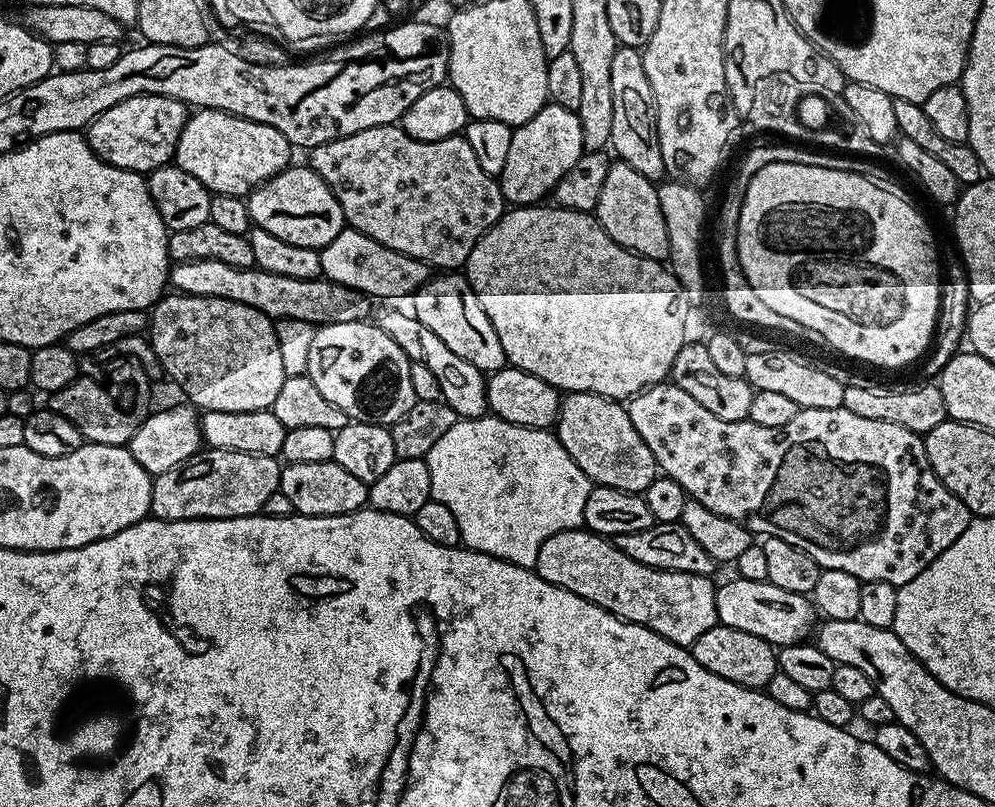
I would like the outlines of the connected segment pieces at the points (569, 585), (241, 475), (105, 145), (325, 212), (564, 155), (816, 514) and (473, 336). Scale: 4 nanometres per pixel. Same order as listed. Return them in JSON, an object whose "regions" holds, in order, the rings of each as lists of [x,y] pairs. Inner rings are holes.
{"regions":[[[[583,527],[567,528],[542,542],[534,571],[546,582],[562,586],[606,610],[610,614],[654,630],[662,638],[681,646],[691,646],[706,630],[718,623],[717,585],[712,576],[671,572],[642,566],[622,554],[609,537]]],[[[208,448],[152,482],[151,515],[157,520],[229,520],[264,512],[270,494],[280,491],[282,464],[275,456]]],[[[135,96],[110,106],[86,129],[88,145],[108,164],[147,174],[175,157],[182,126],[188,121],[189,105],[165,96]]],[[[289,166],[282,169],[277,176],[270,178],[259,188],[248,193],[246,199],[250,210],[250,218],[255,227],[270,230],[270,234],[283,238],[285,242],[294,242],[294,246],[325,248],[327,244],[334,242],[334,238],[338,238],[338,234],[346,227],[342,206],[338,202],[338,198],[334,198],[327,182],[314,169],[310,166],[296,167]]],[[[551,102],[544,105],[530,122],[519,125],[510,138],[506,166],[498,177],[505,201],[512,206],[536,206],[544,195],[555,193],[560,179],[585,153],[582,122],[576,112]]],[[[671,382],[656,384],[653,388],[638,393],[627,401],[626,407],[630,422],[634,422],[634,430],[638,430],[638,434],[642,434],[642,442],[650,446],[650,454],[654,454],[657,469],[674,482],[678,482],[678,486],[682,486],[682,490],[687,492],[691,499],[702,502],[702,506],[706,506],[706,510],[714,510],[714,514],[722,514],[744,525],[753,534],[782,538],[782,542],[798,546],[798,550],[810,554],[810,558],[814,558],[814,562],[818,562],[821,569],[846,570],[846,574],[854,574],[854,578],[861,582],[890,582],[899,586],[918,578],[918,574],[922,574],[922,570],[926,570],[926,566],[930,566],[930,562],[934,562],[934,558],[938,558],[942,550],[958,542],[958,534],[962,534],[962,530],[966,530],[966,526],[974,519],[968,507],[958,498],[954,498],[954,494],[946,490],[938,474],[934,474],[926,458],[923,435],[906,430],[906,426],[894,426],[894,422],[877,422],[874,418],[862,418],[858,414],[850,414],[850,410],[844,407],[834,410],[801,408],[800,413],[790,418],[790,422],[786,422],[786,426],[781,428],[758,426],[749,419],[722,422],[722,418],[714,418],[714,414],[710,414],[706,406],[701,406],[696,399],[690,398],[690,394],[686,394],[686,390]]],[[[433,275],[419,290],[412,293],[410,303],[411,315],[416,316],[422,326],[438,334],[444,345],[458,354],[458,358],[466,358],[470,366],[478,366],[480,372],[491,374],[508,364],[502,342],[498,342],[498,334],[494,334],[494,326],[490,326],[490,318],[486,318],[486,310],[482,310],[482,302],[478,302],[467,275]]]]}

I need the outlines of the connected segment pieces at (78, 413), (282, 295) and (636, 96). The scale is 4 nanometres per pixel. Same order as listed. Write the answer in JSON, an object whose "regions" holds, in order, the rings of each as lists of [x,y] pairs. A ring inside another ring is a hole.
{"regions":[[[[139,366],[133,367],[131,370],[133,371],[132,388],[136,391],[136,397],[132,400],[132,409],[129,412],[123,412],[116,405],[115,398],[103,388],[100,380],[87,378],[78,378],[70,386],[51,393],[46,400],[47,407],[51,408],[53,412],[62,414],[62,418],[70,418],[70,422],[74,422],[74,426],[78,426],[78,430],[84,435],[87,443],[127,445],[150,411],[150,405],[148,405],[149,378],[143,368]]],[[[212,258],[181,260],[173,263],[168,273],[168,282],[177,293],[238,302],[242,306],[250,306],[258,310],[273,322],[297,320],[319,326],[334,322],[368,320],[373,311],[373,301],[368,295],[341,284],[335,284],[333,280],[282,278],[282,274],[270,274],[255,266],[239,268]],[[368,311],[370,311],[369,314]]],[[[617,47],[614,60],[611,65],[611,89],[613,91],[613,132],[610,148],[613,153],[617,152],[619,159],[629,164],[638,174],[642,174],[648,180],[660,182],[665,179],[666,169],[662,150],[658,142],[658,130],[656,129],[656,99],[652,93],[650,82],[646,78],[646,66],[644,57],[635,48]]]]}

